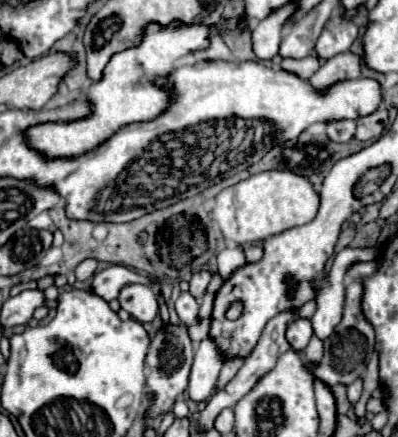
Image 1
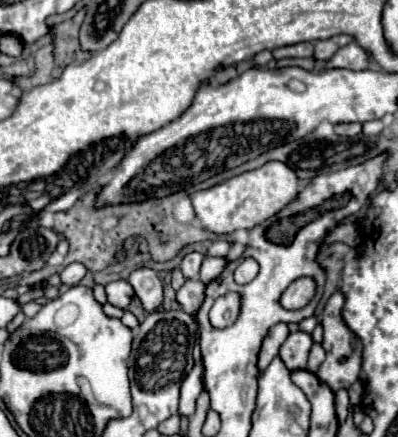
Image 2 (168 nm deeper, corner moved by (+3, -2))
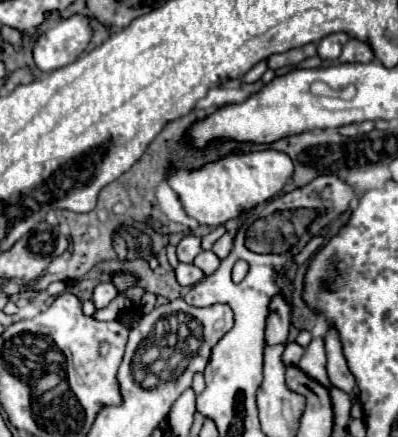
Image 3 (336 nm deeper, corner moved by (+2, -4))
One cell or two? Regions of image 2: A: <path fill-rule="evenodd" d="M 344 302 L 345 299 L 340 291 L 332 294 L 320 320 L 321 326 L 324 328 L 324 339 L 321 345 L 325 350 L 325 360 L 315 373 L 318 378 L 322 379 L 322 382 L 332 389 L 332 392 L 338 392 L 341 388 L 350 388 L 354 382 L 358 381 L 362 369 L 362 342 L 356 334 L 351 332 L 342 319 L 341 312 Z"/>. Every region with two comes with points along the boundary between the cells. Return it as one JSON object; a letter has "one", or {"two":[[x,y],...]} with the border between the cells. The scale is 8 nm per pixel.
{"A":"one"}

